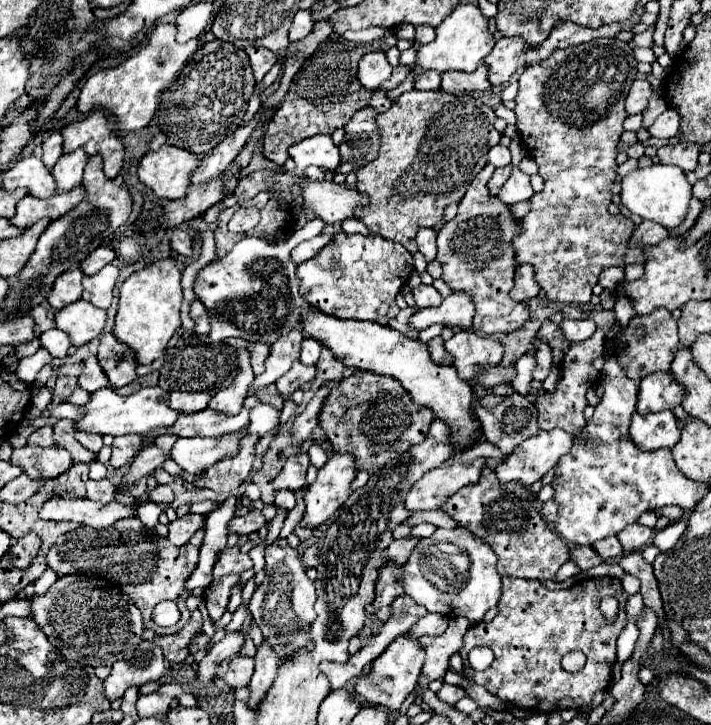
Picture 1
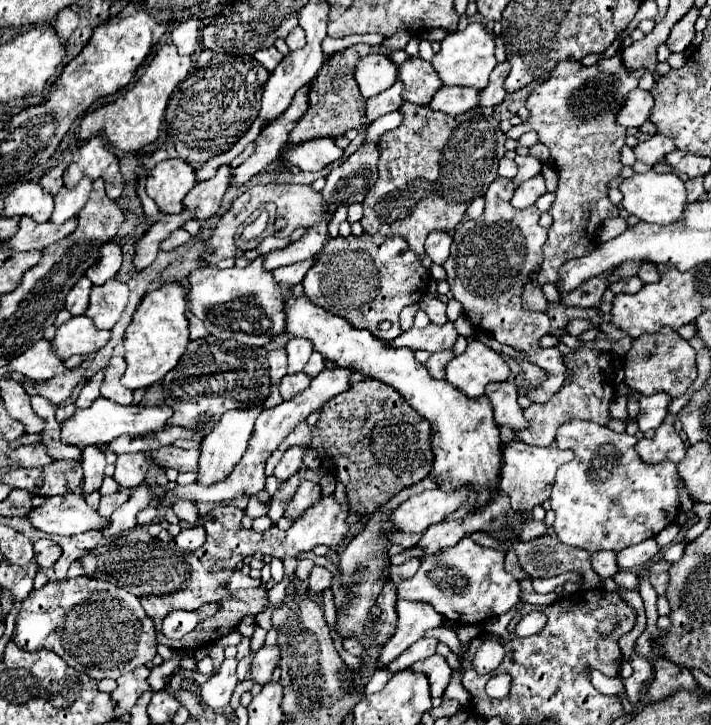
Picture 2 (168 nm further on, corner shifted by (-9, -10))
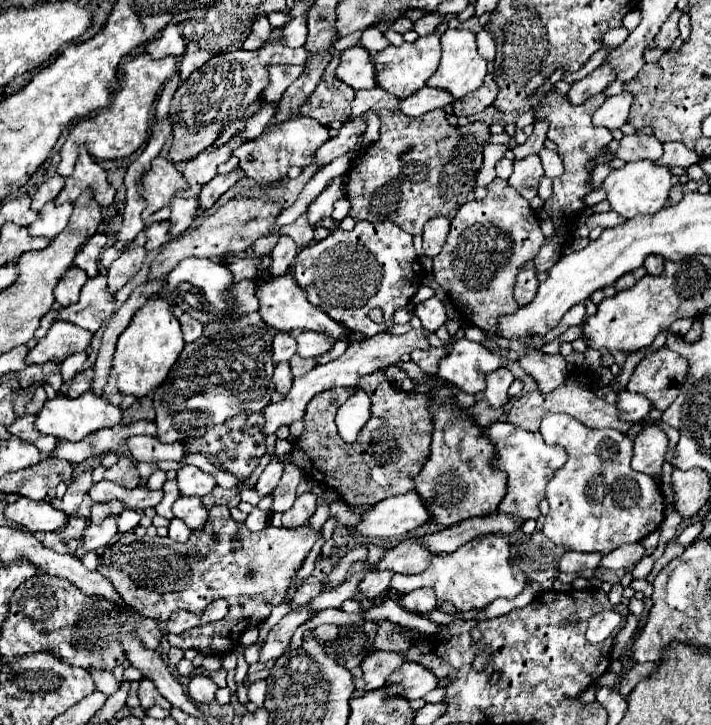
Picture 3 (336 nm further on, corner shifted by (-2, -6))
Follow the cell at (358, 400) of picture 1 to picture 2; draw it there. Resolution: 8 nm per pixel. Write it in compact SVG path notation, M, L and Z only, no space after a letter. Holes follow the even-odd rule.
M367 379L329 399L317 421L325 453L335 461L335 475L345 485L349 513L373 513L393 495L425 479L433 465L431 425L389 385Z

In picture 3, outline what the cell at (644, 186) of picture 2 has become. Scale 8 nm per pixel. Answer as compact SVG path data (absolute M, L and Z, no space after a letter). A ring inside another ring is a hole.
M634 161L626 163L620 169L614 169L602 183L602 187L608 193L608 201L616 213L620 213L626 219L632 219L634 215L654 215L668 203L668 193L672 189L668 167L658 167L654 161Z

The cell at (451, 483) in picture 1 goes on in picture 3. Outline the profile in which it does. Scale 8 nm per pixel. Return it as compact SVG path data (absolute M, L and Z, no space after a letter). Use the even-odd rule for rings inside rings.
M408 491L406 495L396 495L376 503L362 515L362 521L356 529L368 537L400 537L426 521L430 521L430 509L418 497L416 491Z

